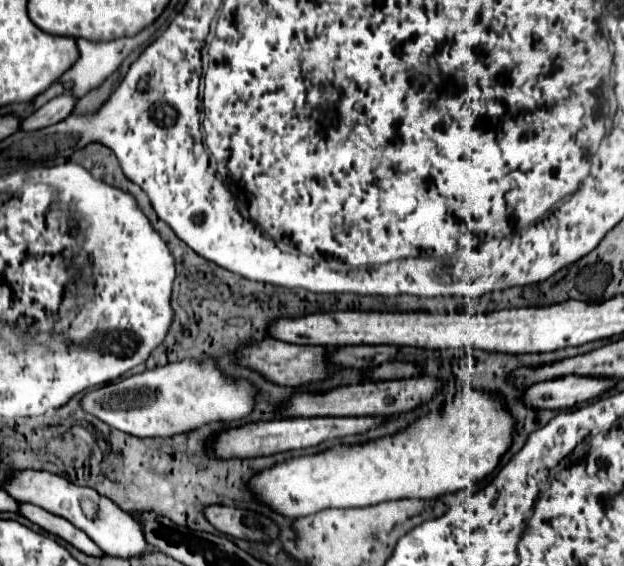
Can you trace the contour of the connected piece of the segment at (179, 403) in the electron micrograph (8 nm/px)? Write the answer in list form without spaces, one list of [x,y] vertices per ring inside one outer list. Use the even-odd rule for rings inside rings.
[[[181,360],[175,364],[167,364],[163,368],[147,370],[143,374],[127,376],[119,382],[105,384],[101,388],[85,390],[85,394],[81,396],[81,408],[87,414],[93,414],[95,418],[103,420],[105,424],[121,432],[129,432],[129,434],[145,438],[145,436],[173,436],[179,432],[191,432],[197,426],[205,422],[213,422],[213,420],[237,420],[241,416],[247,416],[253,410],[253,396],[255,396],[255,388],[247,380],[233,382],[225,378],[217,370],[213,360],[203,360],[203,362]]]

